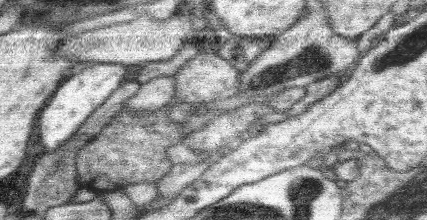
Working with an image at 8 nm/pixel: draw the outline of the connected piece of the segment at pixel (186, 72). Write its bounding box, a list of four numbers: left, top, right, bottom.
[174,46,239,103]

